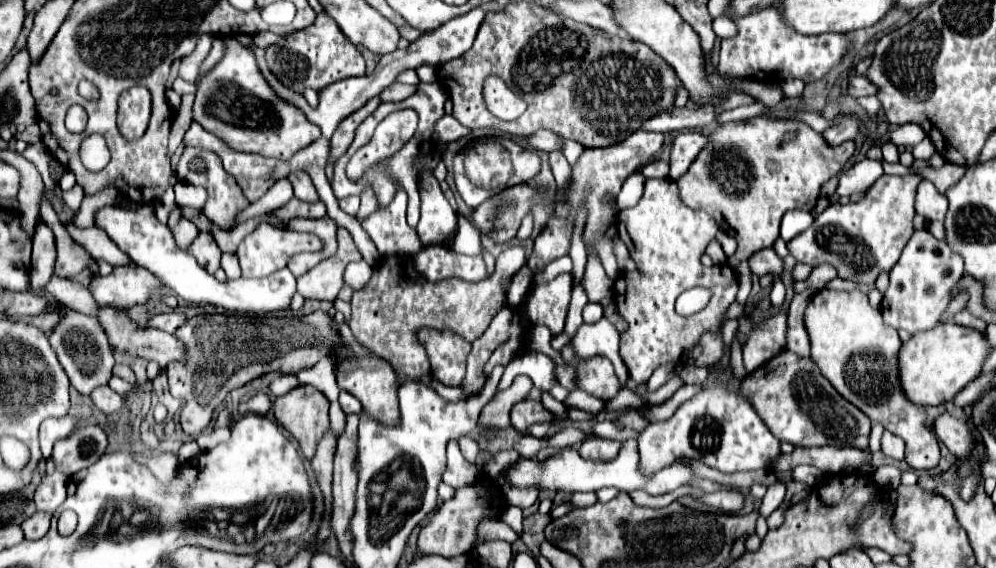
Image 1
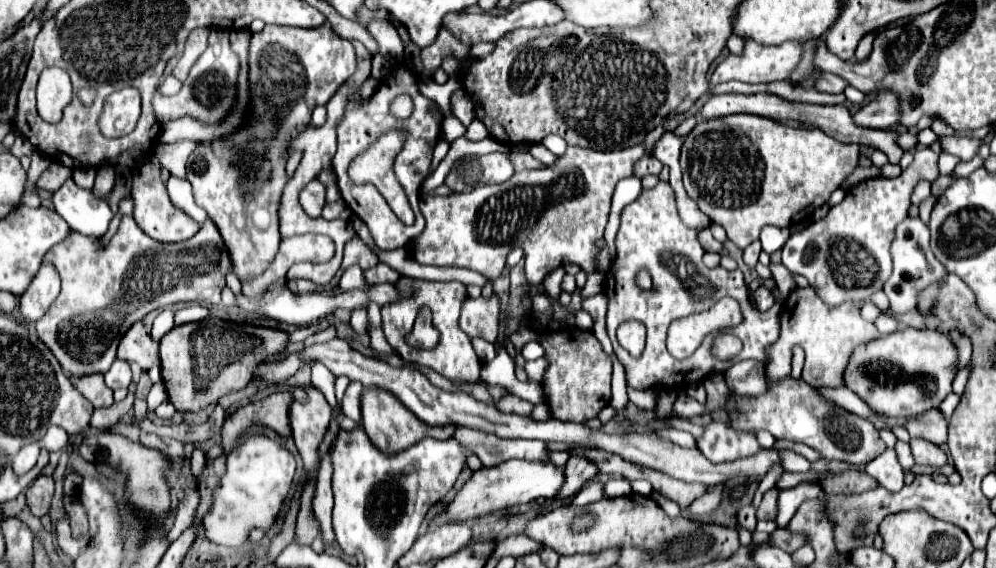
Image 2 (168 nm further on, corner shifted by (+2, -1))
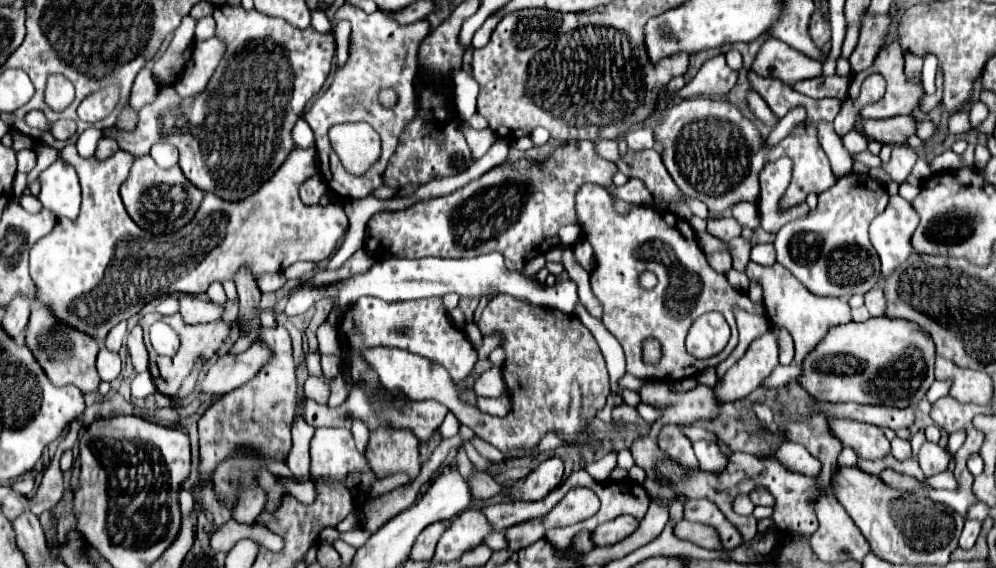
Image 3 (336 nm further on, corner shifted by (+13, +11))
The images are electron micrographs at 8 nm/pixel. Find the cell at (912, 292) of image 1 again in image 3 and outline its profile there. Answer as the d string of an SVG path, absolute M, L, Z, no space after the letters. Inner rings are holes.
M900 195L890 197L888 207L870 225L870 241L882 261L882 277L892 275L912 253L912 233L918 227L918 213Z

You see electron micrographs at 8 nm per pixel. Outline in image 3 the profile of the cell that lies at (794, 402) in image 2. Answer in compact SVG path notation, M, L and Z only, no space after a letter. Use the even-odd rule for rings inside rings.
M830 417L828 425L832 435L844 447L852 447L862 459L882 459L890 453L890 441L884 437L880 427L836 417Z

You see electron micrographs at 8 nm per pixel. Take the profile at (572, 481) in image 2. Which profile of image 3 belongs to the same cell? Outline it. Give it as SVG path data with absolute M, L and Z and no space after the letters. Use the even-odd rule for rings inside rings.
M554 455L542 461L528 477L516 481L516 485L506 493L512 499L520 501L540 501L562 483L562 475L564 475L564 461L558 455Z

